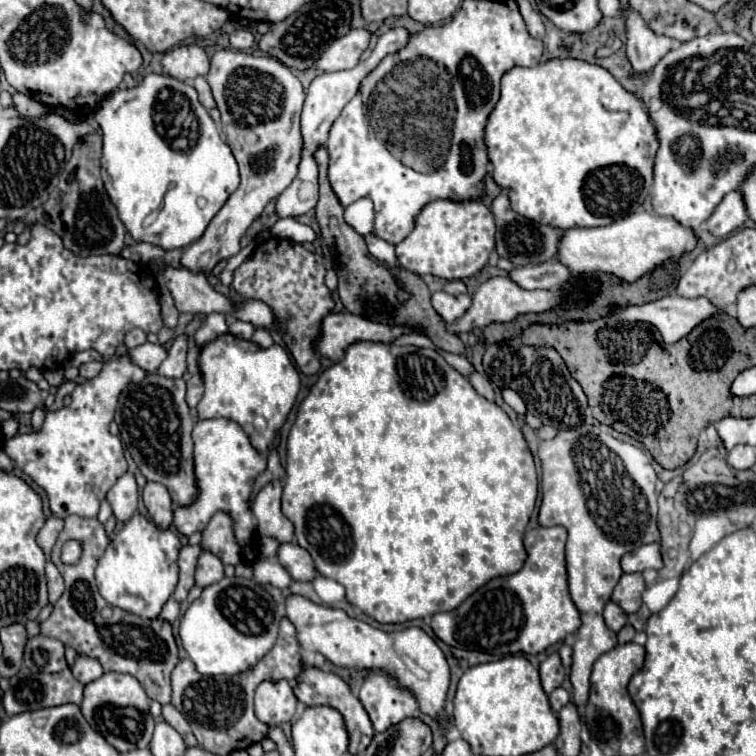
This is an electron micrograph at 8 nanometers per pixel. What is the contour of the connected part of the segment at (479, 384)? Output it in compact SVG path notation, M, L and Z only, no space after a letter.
M479 372L471 374L471 376L469 376L469 382L471 382L471 386L473 386L483 398L487 398L487 400L491 400L491 402L497 400L497 392L493 390L491 382L489 382L485 376L481 376Z

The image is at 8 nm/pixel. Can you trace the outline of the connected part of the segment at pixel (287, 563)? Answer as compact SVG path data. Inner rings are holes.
M297 542L281 544L277 560L289 572L289 576L297 582L311 582L317 578L317 570L315 570L311 554L303 550Z

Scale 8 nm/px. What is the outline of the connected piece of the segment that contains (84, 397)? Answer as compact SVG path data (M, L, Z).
M129 356L109 360L95 378L77 384L69 406L47 412L37 432L15 434L5 442L3 452L17 462L23 474L47 492L53 516L65 518L67 514L77 514L81 518L95 518L99 502L107 496L115 480L127 472L121 440L109 432L109 424L113 422L117 398L123 388L141 382L145 374L147 372L135 366Z

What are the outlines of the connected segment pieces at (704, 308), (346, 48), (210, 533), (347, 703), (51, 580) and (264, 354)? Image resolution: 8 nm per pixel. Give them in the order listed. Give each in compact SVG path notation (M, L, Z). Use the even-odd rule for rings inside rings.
M677 294L665 296L655 302L639 304L639 306L613 306L611 308L611 316L621 322L649 322L649 324L653 324L661 332L665 344L675 344L677 340L687 336L699 322L709 318L709 314L715 314L715 312L719 312L719 308L713 306L707 298L693 298L691 300L691 298L683 298Z
M359 28L351 30L347 36L335 40L315 62L315 68L321 72L337 72L337 70L349 70L359 64L361 54L369 46L369 32Z
M217 512L201 534L201 550L215 554L223 564L235 566L241 560L241 552L231 526L233 520L225 512Z
M305 666L303 672L301 672L301 676L299 676L299 682L297 682L297 686L293 690L295 690L297 700L301 700L307 706L333 706L335 710L339 710L343 714L343 718L345 718L347 732L351 736L349 752L351 754L365 754L365 750L367 750L367 746L369 746L375 730L371 726L371 720L367 718L367 712L363 710L363 704L359 702L359 698L355 698L351 694L349 684L343 678L339 678L339 676L331 674L331 672L317 670L313 666Z
M47 574L47 590L49 590L49 602L55 604L59 600L59 596L63 594L61 574Z
M227 332L199 348L199 370L205 382L205 394L197 404L199 420L219 416L231 418L251 438L251 446L255 446L259 454L267 454L273 438L281 432L301 388L299 372L293 366L287 348L281 344L261 348L251 340L243 340ZM255 416L263 416L267 420L267 430L257 432L253 428Z

